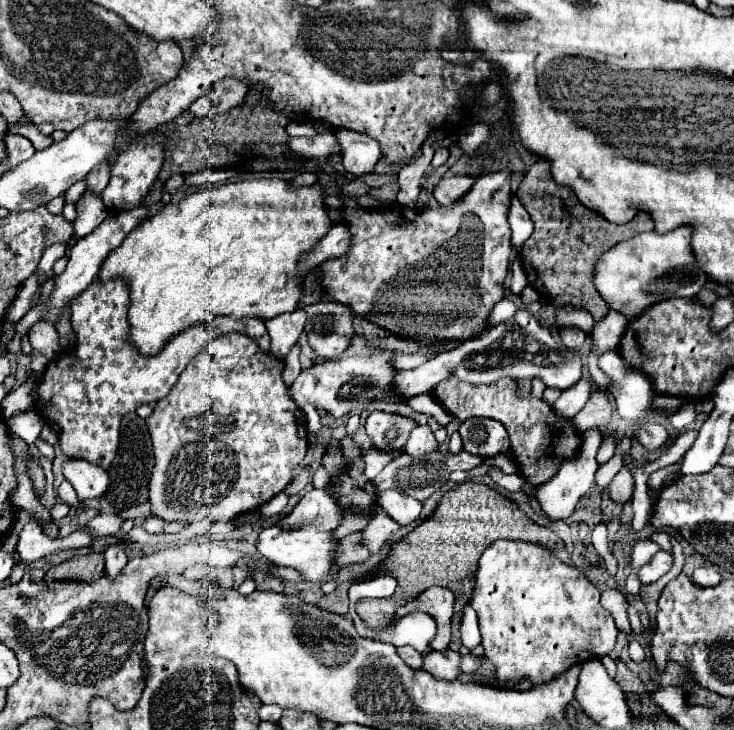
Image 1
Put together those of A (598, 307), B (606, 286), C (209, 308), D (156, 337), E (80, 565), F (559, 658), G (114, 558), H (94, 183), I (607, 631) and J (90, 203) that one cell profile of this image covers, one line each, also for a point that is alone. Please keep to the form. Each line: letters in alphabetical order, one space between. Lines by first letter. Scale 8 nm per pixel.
A
B
C D
E
F I
G
H
J

